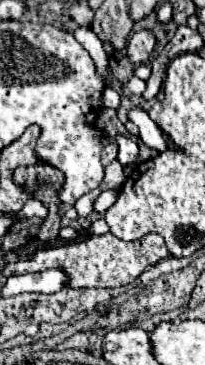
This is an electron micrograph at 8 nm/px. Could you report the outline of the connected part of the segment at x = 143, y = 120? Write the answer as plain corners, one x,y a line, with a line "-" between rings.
143,108
131,110
131,112
129,112
129,120
139,128
139,138
141,138
147,146
151,146
151,148
155,148
155,150
159,150
159,152
167,150
167,142
165,142
165,138
163,138
163,132
161,132
159,126
147,116
147,112
145,112

